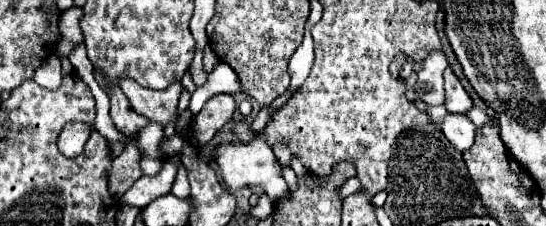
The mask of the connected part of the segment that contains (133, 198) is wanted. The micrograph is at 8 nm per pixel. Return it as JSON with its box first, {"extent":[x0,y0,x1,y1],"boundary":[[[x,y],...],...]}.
{"extent":[121,161,177,209],"boundary":[[[165,161],[157,175],[143,175],[141,179],[137,179],[133,187],[123,195],[121,201],[143,209],[153,199],[171,191],[171,183],[175,181],[175,175],[177,175],[177,163]]]}

